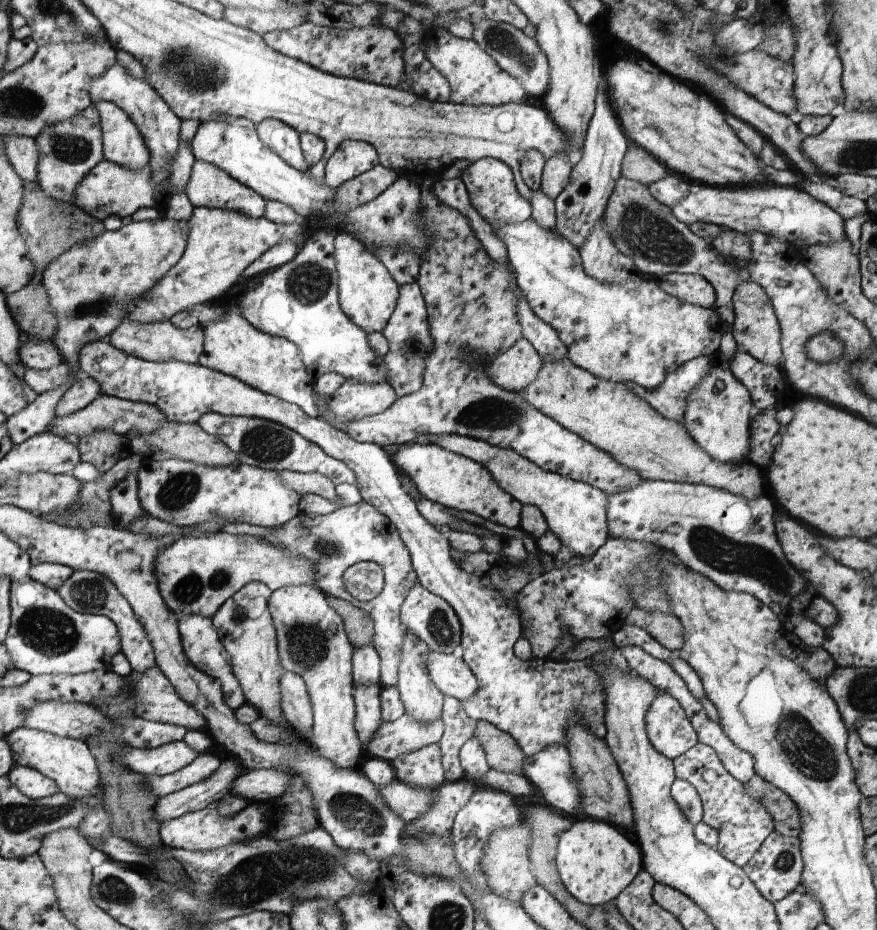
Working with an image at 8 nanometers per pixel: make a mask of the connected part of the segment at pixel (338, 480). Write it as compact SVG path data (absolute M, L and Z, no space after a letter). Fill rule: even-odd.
M218 413L204 414L196 423L204 429L204 432L217 437L219 436L218 428L222 424L230 424L232 432L220 436L220 438L224 441L224 444L227 444L236 452L242 464L272 469L273 471L296 470L298 472L320 473L333 480L336 485L342 484L342 482L348 482L348 484L356 484L357 482L358 477L355 472L352 472L352 469L344 464L344 461L328 456L319 445L314 444L307 437L300 436L300 433L286 428L283 424L266 419L224 416Z

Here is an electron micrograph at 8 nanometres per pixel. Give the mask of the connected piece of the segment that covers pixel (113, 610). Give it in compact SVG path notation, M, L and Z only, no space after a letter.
M75 571L72 576L55 589L63 597L70 608L81 613L96 615L106 615L111 617L119 625L119 633L122 637L122 651L130 661L133 671L148 671L158 666L155 657L155 649L147 636L145 628L136 616L136 612L131 607L127 597L117 588L116 584L107 576L90 571Z

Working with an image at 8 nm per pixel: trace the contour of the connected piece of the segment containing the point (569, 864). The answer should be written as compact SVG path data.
M577 818L572 826L560 835L559 854L556 864L568 892L579 901L591 906L610 903L622 894L636 875L642 870L643 858L640 858L638 846L628 840L618 827L600 820Z

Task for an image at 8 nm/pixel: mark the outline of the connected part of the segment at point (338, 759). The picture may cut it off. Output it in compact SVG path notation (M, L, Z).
M292 585L272 594L272 620L278 636L280 660L286 671L292 671L306 681L311 703L314 705L314 726L310 746L318 750L332 764L354 769L362 756L358 730L354 730L354 701L352 700L353 656L343 617L328 602L328 594L312 585Z

